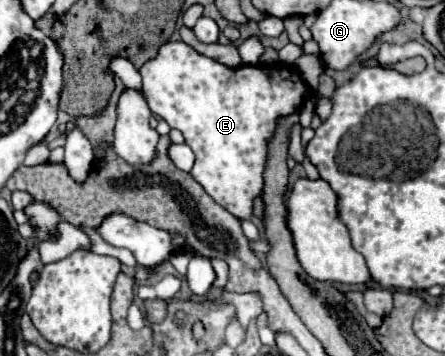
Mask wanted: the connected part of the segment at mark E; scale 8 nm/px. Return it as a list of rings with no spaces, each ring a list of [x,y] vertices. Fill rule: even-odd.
[[[165,42],[157,56],[147,60],[139,74],[143,78],[143,94],[147,98],[149,110],[155,116],[161,116],[171,128],[177,128],[185,144],[191,146],[195,154],[195,164],[191,168],[191,176],[203,186],[203,190],[225,210],[229,210],[239,220],[251,220],[253,216],[253,200],[263,194],[265,186],[265,168],[267,168],[267,152],[269,142],[275,136],[277,120],[281,116],[291,116],[303,106],[303,100],[309,98],[315,106],[319,102],[317,94],[309,90],[305,80],[301,78],[299,70],[293,68],[293,64],[269,64],[267,68],[261,66],[237,66],[229,68],[213,58],[207,58],[199,54],[195,48],[191,48],[185,42]]]

